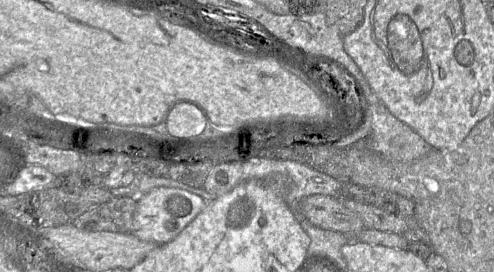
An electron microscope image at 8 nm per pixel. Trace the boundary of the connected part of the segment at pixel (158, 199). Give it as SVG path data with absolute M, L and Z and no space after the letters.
M171 187L154 188L137 198L130 233L141 240L156 244L165 244L175 239L207 204L207 201L197 194Z

